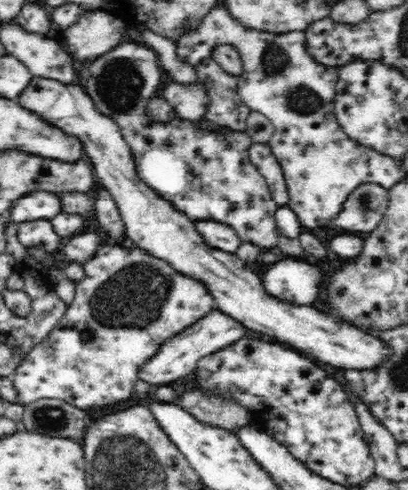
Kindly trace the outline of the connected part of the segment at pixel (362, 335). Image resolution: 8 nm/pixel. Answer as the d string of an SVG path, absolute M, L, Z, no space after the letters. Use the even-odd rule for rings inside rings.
M33 77L29 86L21 91L17 103L45 122L80 139L83 157L92 163L97 187L109 191L119 209L129 244L145 250L150 257L167 261L178 273L202 281L213 295L216 309L250 330L274 336L280 344L291 344L298 352L307 352L307 355L315 356L315 360L327 362L331 366L375 369L391 356L392 347L381 342L381 339L377 340L366 330L349 326L346 322L337 322L333 315L319 312L315 306L292 305L271 297L257 272L249 270L245 261L210 247L197 233L194 220L175 209L168 200L162 199L137 177L135 160L121 129L115 121L97 111L96 104L82 86L62 83L57 79Z

